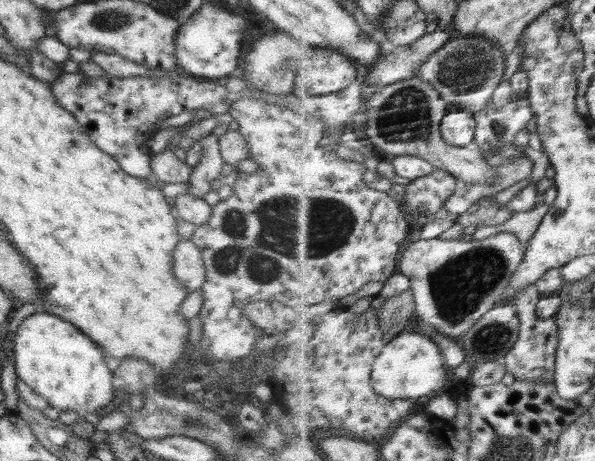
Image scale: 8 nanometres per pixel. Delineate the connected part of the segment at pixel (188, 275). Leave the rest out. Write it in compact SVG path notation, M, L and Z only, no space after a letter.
M183 240L172 252L174 257L174 276L189 292L201 289L206 281L204 260L198 247L191 240Z

